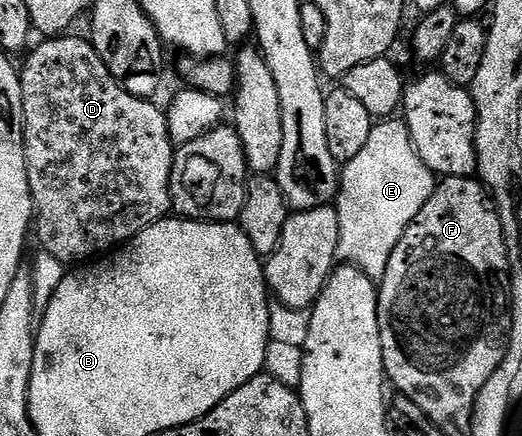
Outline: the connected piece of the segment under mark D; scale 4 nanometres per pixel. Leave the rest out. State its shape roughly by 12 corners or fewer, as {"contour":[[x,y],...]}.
{"contour":[[87,37],[19,71],[39,249],[88,264],[169,217],[167,113]]}

